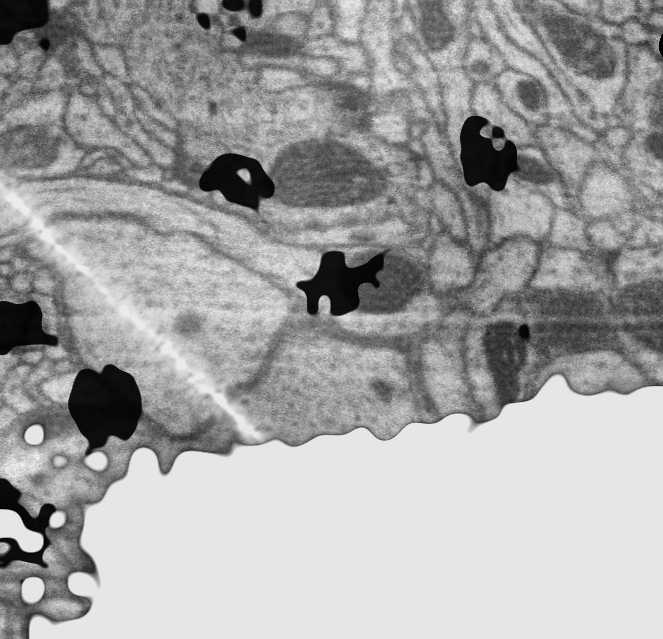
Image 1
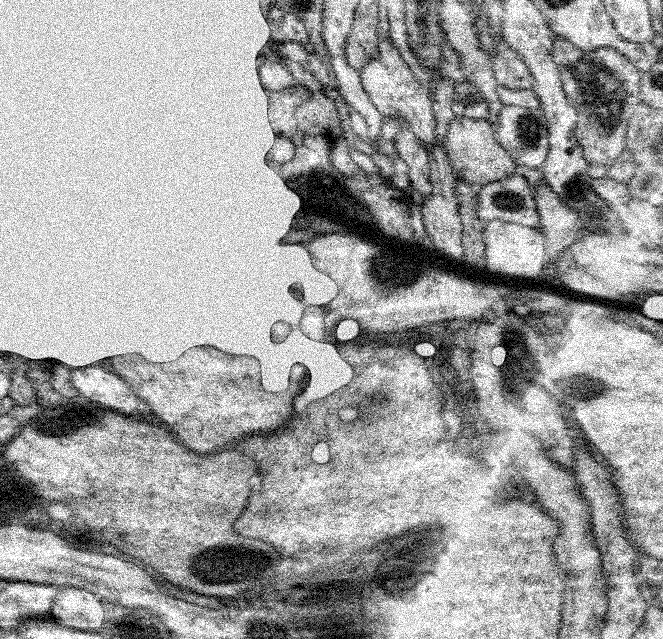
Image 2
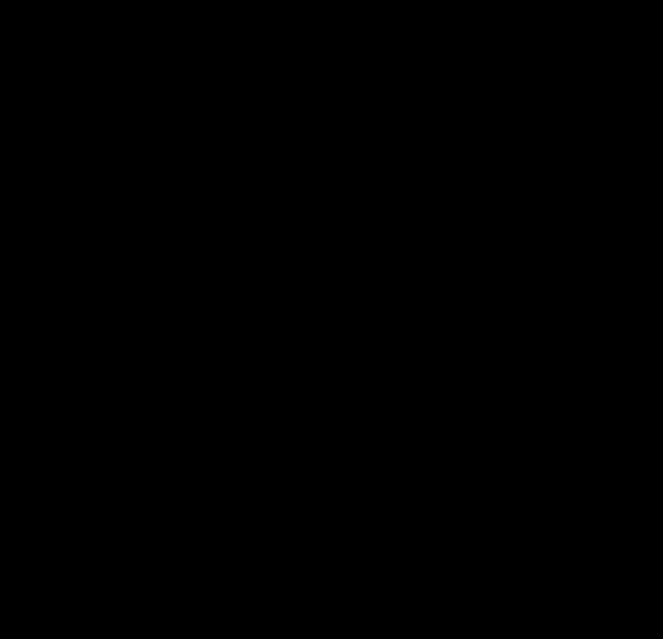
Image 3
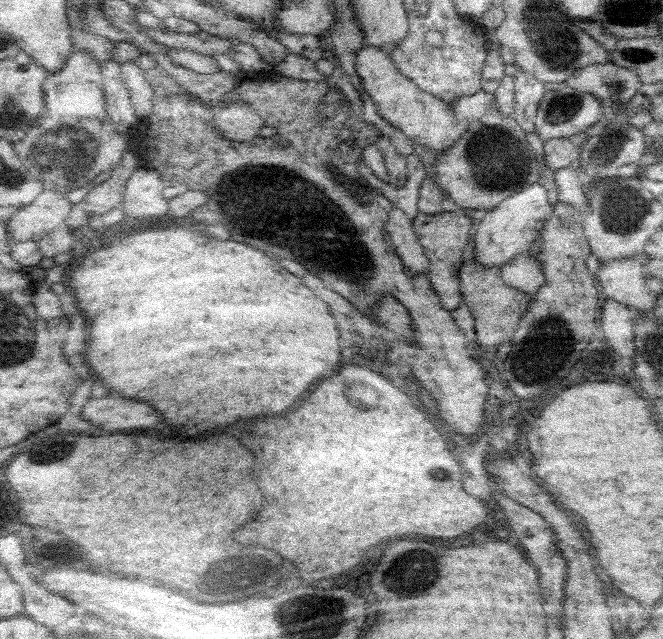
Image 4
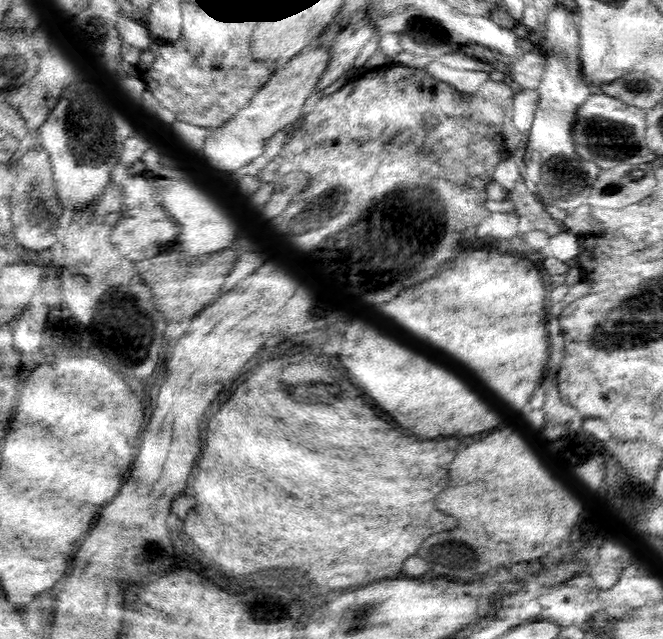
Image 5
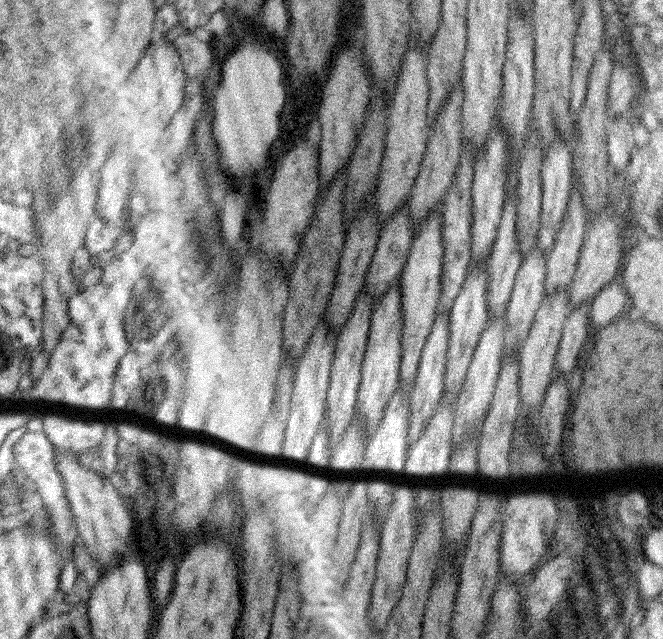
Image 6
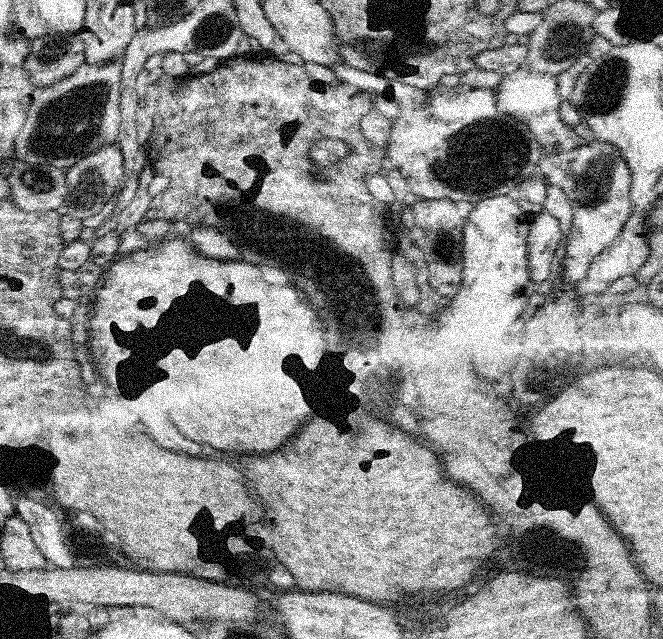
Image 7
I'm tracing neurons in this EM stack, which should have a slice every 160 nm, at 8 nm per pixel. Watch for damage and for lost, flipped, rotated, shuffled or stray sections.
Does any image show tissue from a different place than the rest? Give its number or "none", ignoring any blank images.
6

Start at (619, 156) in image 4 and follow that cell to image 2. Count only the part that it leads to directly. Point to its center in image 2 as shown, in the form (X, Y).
(604, 88)

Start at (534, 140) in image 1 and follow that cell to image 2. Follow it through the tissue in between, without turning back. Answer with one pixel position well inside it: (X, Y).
(474, 152)

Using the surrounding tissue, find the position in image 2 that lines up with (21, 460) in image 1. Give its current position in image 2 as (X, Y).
(28, 452)

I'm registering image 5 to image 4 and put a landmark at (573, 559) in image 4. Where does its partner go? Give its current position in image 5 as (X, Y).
(99, 555)

